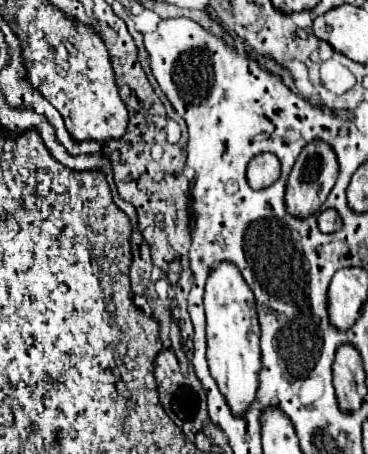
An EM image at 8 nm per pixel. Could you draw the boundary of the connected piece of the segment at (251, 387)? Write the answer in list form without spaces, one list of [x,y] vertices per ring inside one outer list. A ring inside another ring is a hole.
[[[222,261],[218,263],[216,269],[210,271],[204,293],[204,309],[206,309],[206,345],[208,345],[206,357],[208,357],[210,373],[216,379],[222,395],[228,399],[230,409],[236,415],[242,415],[242,411],[248,409],[248,405],[252,405],[256,397],[258,371],[260,371],[260,323],[258,323],[254,293],[234,263]]]

